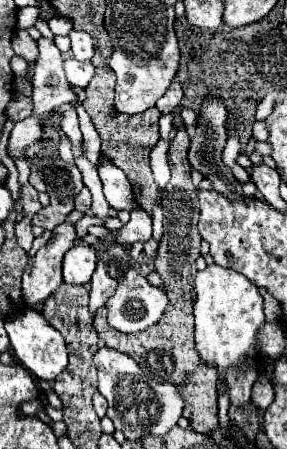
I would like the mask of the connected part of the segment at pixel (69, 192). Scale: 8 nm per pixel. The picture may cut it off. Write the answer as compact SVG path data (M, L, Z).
M38 139L36 143L32 143L30 147L26 147L26 161L40 161L40 165L46 169L46 171L42 171L44 173L44 181L46 181L46 193L50 195L50 205L48 207L44 207L44 209L40 209L38 213L34 213L34 217L32 217L32 225L38 225L38 227L42 227L44 231L52 231L56 225L60 225L60 223L64 223L64 219L68 217L68 213L74 209L74 199L76 199L76 195L82 191L82 187L84 187L84 183L82 183L82 175L80 175L80 171L78 171L78 167L74 165L74 163L66 163L66 161L62 161L60 159L60 153L58 153L58 149L48 149L46 145L44 145L44 139Z

